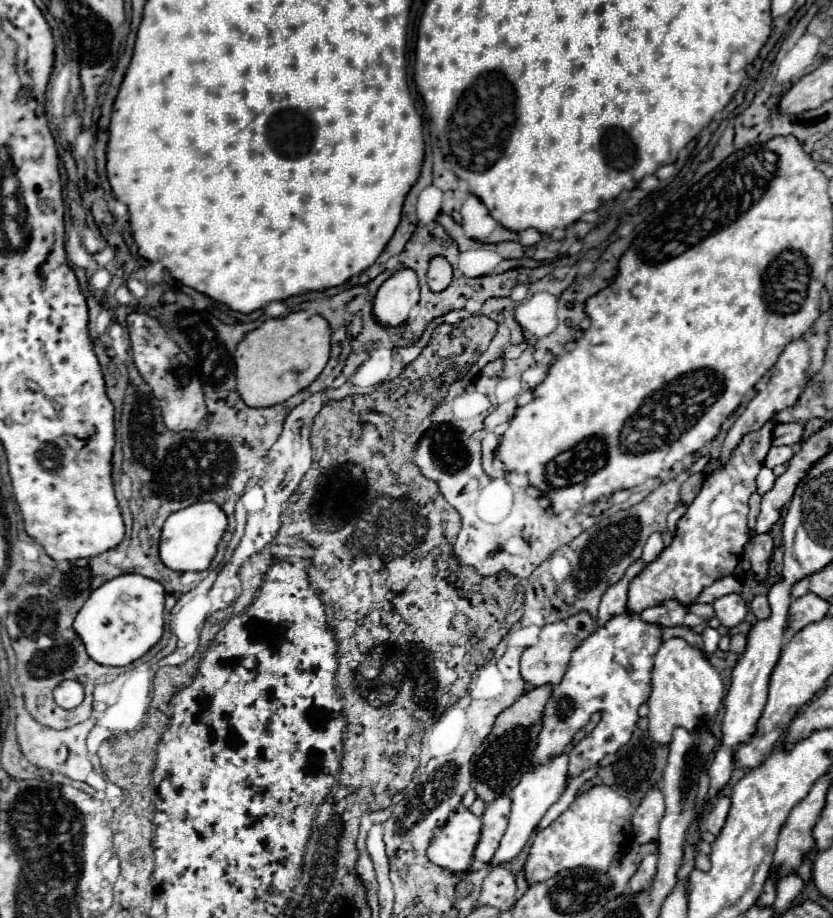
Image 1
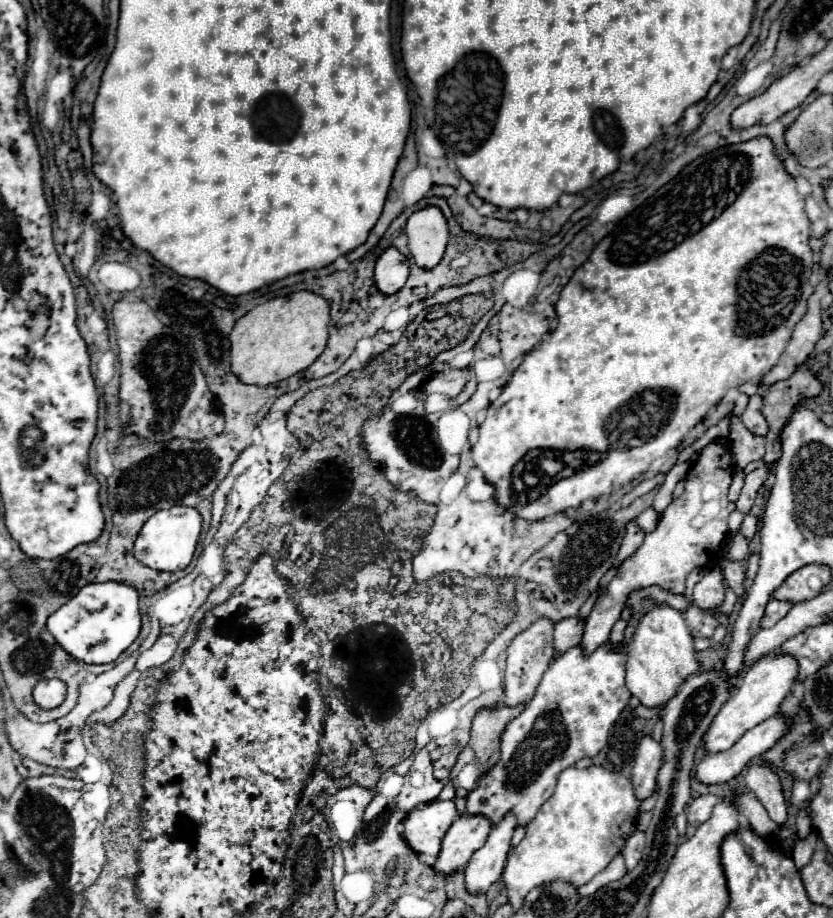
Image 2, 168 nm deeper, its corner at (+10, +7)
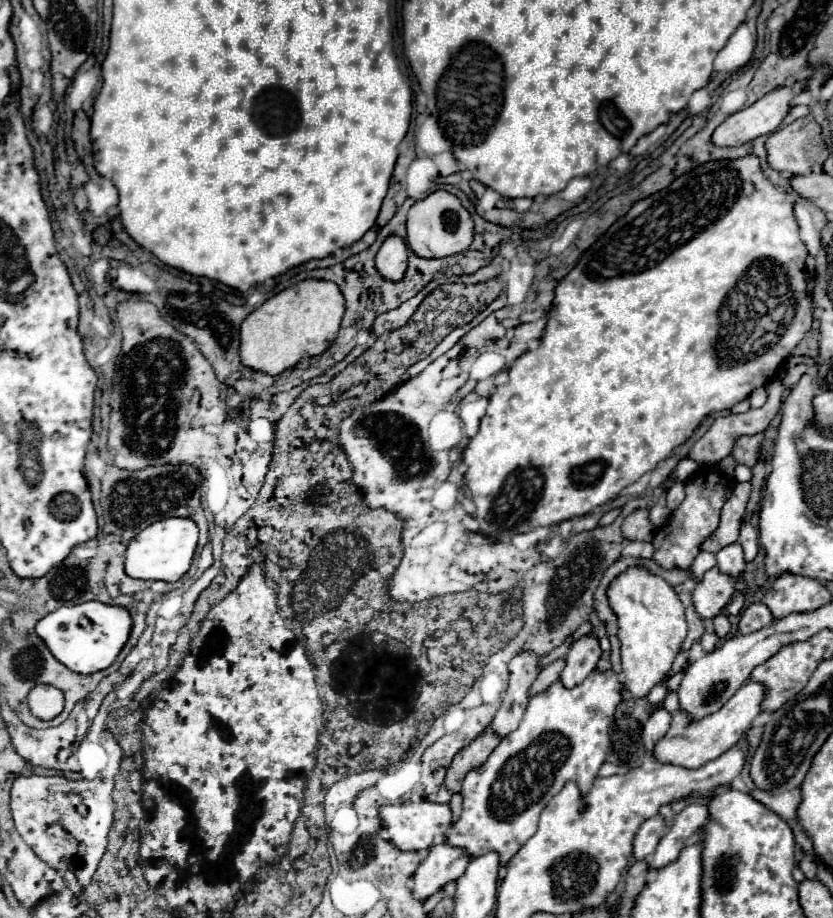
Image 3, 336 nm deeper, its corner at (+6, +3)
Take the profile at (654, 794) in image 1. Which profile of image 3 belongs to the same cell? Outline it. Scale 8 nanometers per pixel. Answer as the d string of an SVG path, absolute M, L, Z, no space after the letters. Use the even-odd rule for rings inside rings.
M658 706L658 708L650 714L650 718L646 720L644 732L642 732L642 740L644 740L644 746L646 746L648 754L652 752L654 744L668 732L670 720L672 720L672 714L670 714L664 706Z

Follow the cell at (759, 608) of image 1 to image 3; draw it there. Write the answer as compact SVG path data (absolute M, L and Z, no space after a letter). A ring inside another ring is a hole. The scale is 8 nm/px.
M732 542L728 546L724 546L718 554L716 554L716 560L718 560L718 568L726 574L730 574L732 578L738 578L738 574L744 572L744 554L742 554L742 546L738 542Z

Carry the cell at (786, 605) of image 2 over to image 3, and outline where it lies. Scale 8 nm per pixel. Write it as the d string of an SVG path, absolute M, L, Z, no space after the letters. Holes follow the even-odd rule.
M752 602L750 606L744 608L740 622L738 622L738 632L740 634L752 634L758 632L766 626L770 626L774 620L770 616L770 610L762 602Z

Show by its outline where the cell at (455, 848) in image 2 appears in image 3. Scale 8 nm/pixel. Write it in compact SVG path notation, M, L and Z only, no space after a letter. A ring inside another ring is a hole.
M442 842L430 848L428 856L418 864L414 872L412 896L416 900L426 900L436 894L444 884L458 880L466 870L470 856L462 852L462 848L450 848L450 844Z

